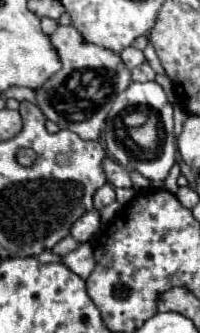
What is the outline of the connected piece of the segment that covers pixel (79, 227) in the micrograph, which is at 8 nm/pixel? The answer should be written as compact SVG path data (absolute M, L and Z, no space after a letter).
M91 209L91 211L83 213L83 217L79 217L79 219L73 223L71 235L73 235L77 241L85 243L85 241L89 241L91 235L99 229L99 225L101 225L99 211L97 211L97 209Z

